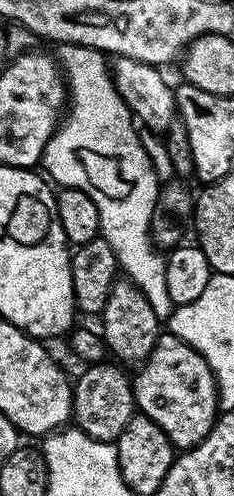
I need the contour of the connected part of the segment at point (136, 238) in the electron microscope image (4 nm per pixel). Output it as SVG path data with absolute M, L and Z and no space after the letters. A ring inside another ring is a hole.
M60 45L58 50L57 58L65 75L65 85L69 95L69 109L56 126L55 135L45 148L41 159L42 169L56 187L77 188L85 192L85 196L89 196L93 204L97 204L97 212L101 212L101 236L113 248L119 261L120 271L143 293L145 300L149 300L155 315L161 320L166 320L171 317L173 309L166 283L166 261L151 240L151 217L153 204L157 200L157 192L161 185L160 179L155 179L151 158L147 155L138 132L135 131L137 123L127 107L127 101L117 92L108 59L103 51L90 50L88 46L65 45Z

